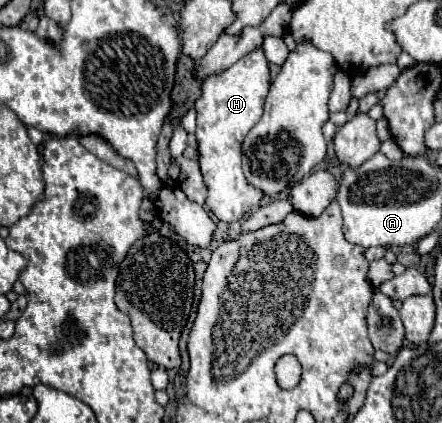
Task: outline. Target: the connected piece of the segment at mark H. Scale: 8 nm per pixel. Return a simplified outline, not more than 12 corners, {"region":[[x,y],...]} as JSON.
{"region":[[262,50],[204,78],[194,108],[206,210],[238,222],[264,192],[244,134],[270,86]]}

